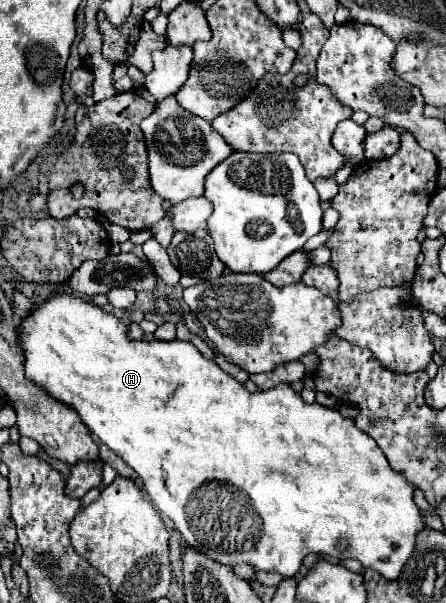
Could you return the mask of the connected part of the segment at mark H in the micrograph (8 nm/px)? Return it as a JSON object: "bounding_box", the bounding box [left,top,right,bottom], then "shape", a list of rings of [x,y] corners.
{"bounding_box":[20,295,426,581],"shape":[[[58,295],[48,299],[40,309],[36,309],[30,317],[22,321],[20,329],[24,331],[20,343],[26,355],[26,377],[42,389],[46,389],[54,399],[76,409],[84,425],[138,473],[142,487],[150,495],[154,507],[172,521],[174,529],[182,533],[182,537],[194,551],[204,553],[206,557],[228,567],[246,563],[252,565],[256,571],[280,573],[282,577],[294,577],[308,553],[320,553],[332,561],[358,559],[364,569],[370,567],[388,581],[400,575],[404,563],[414,551],[416,535],[426,527],[426,523],[422,511],[414,503],[414,485],[404,475],[390,469],[390,463],[376,445],[376,441],[368,433],[362,433],[356,427],[354,419],[342,417],[338,411],[322,407],[318,403],[304,403],[300,393],[296,393],[288,383],[280,383],[266,391],[250,393],[244,389],[242,383],[224,373],[216,363],[206,359],[188,341],[128,341],[124,323],[120,323],[114,315],[106,313],[104,309],[92,307],[92,303],[86,303],[72,295]]]}

